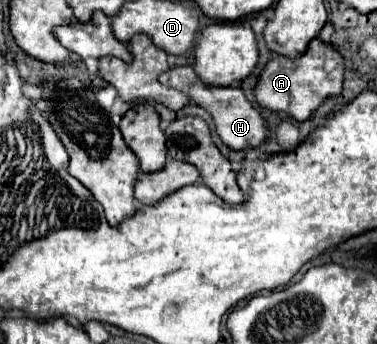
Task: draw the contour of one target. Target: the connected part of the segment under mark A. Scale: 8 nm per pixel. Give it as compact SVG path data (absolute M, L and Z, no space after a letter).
M314 38L306 52L290 60L286 56L272 58L264 70L258 76L258 82L254 86L254 98L256 102L272 112L286 112L290 118L302 122L308 120L310 114L328 98L342 92L342 76L344 72L344 60L342 56L326 42Z

